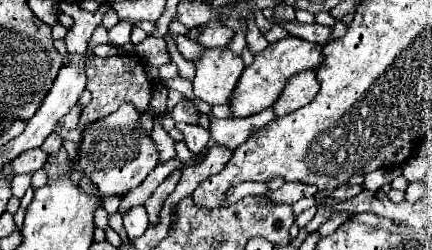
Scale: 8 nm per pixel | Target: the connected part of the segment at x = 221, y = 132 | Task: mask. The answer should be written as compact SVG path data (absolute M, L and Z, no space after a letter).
M264 109L258 115L244 117L244 119L214 119L210 123L210 135L214 143L226 145L230 149L236 149L242 141L246 141L250 135L254 135L258 129L266 127L270 121L274 121L276 115L272 109Z

